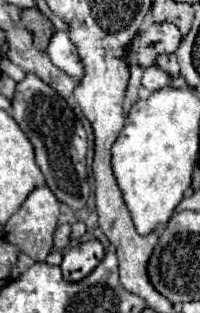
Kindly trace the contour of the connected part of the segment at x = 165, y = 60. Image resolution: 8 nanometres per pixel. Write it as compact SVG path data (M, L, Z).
M174 54L160 55L156 61L156 66L172 77L177 77L180 74L180 66Z

